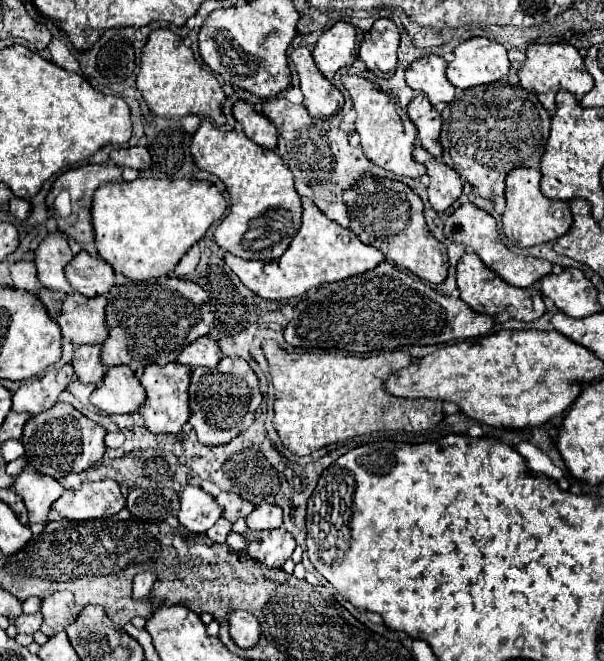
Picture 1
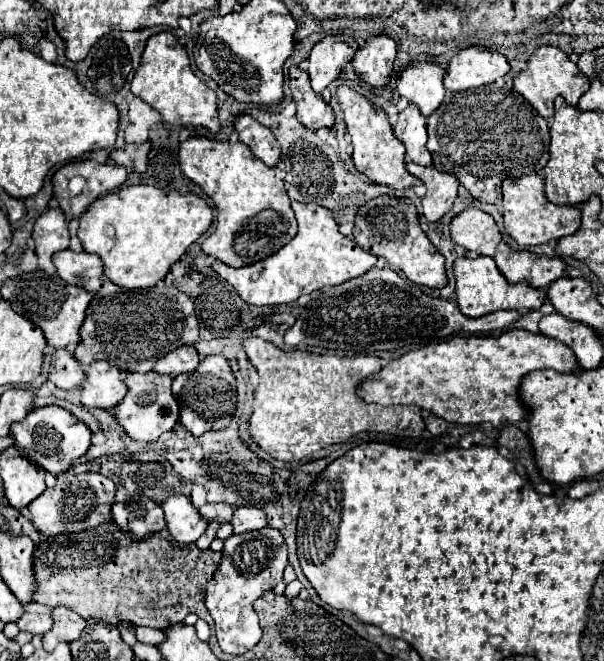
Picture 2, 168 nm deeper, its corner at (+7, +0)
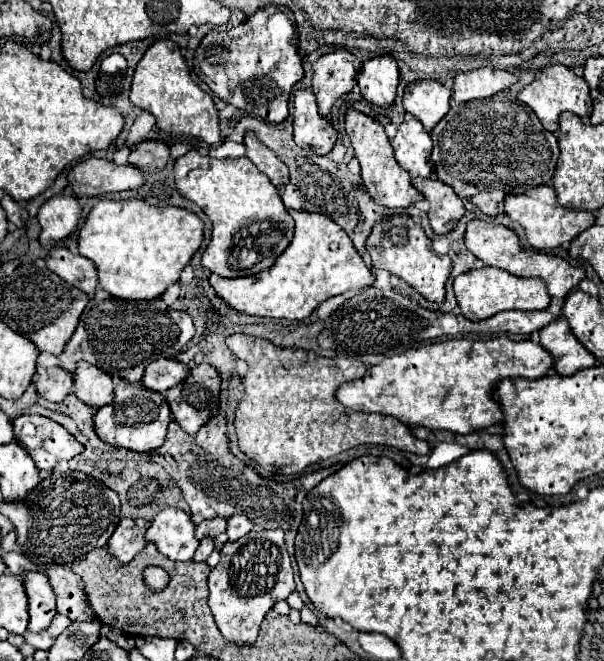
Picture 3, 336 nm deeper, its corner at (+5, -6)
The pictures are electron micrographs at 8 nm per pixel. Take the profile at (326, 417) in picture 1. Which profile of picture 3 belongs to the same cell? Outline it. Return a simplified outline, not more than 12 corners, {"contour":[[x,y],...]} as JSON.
{"contour":[[250,334],[238,448],[268,472],[360,444],[428,454],[386,414],[342,406],[356,358],[324,358]]}

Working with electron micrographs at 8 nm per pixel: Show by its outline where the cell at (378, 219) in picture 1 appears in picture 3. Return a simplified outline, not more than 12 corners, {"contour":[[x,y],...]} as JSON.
{"contour":[[406,214],[380,220],[366,240],[376,268],[426,300],[444,302],[450,258],[434,252]]}

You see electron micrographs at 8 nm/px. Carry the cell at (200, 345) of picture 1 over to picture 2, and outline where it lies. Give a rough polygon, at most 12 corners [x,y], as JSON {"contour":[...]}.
{"contour":[[180,346],[154,366],[160,374],[178,376],[200,364],[194,346]]}

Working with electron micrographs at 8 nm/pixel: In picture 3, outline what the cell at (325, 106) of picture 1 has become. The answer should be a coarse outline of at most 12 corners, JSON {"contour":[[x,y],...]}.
{"contour":[[310,90],[294,96],[294,142],[324,156],[332,124],[318,114]]}

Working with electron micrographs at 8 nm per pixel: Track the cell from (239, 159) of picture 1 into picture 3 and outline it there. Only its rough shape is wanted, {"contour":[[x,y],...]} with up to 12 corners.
{"contour":[[196,150],[178,192],[212,222],[202,266],[222,278],[270,268],[294,220],[250,158]]}

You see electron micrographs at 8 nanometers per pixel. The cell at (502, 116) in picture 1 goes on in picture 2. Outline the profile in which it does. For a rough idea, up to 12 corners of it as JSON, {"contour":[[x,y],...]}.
{"contour":[[510,76],[448,92],[428,150],[476,200],[542,172],[548,122]]}

